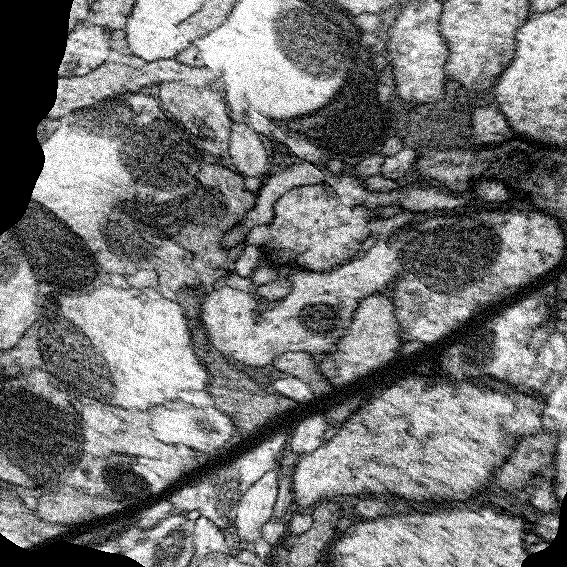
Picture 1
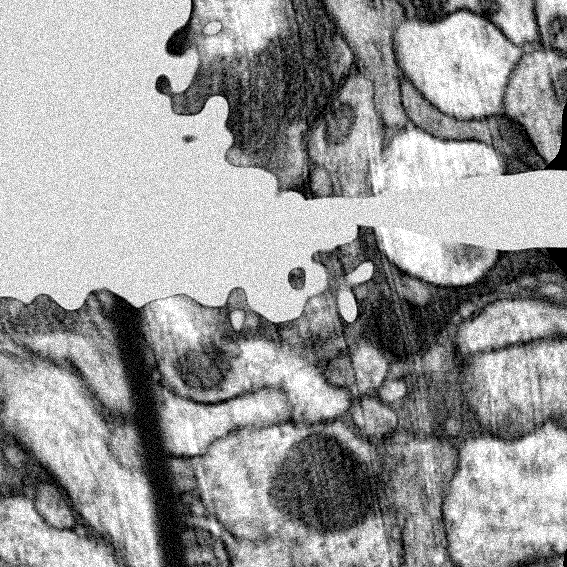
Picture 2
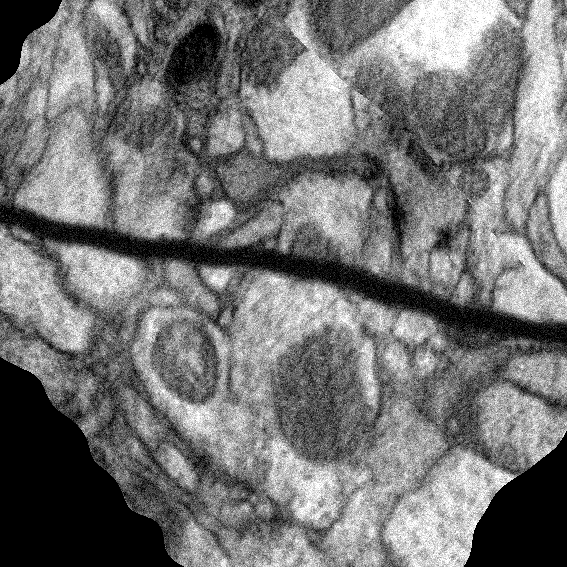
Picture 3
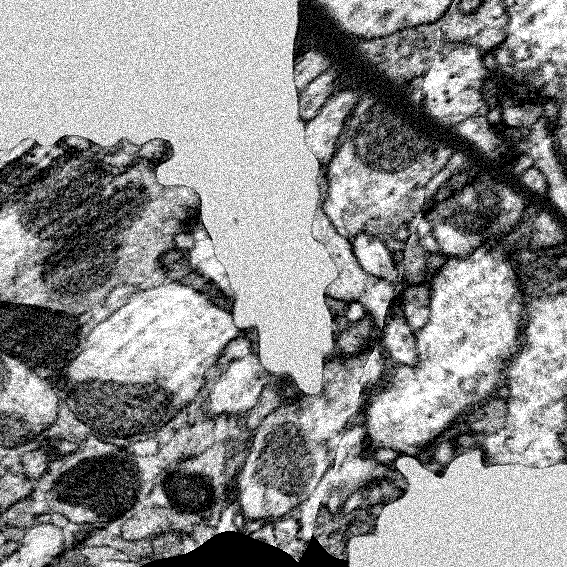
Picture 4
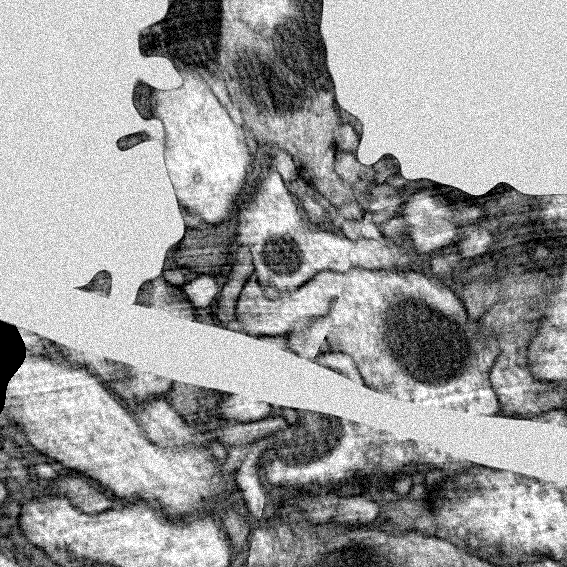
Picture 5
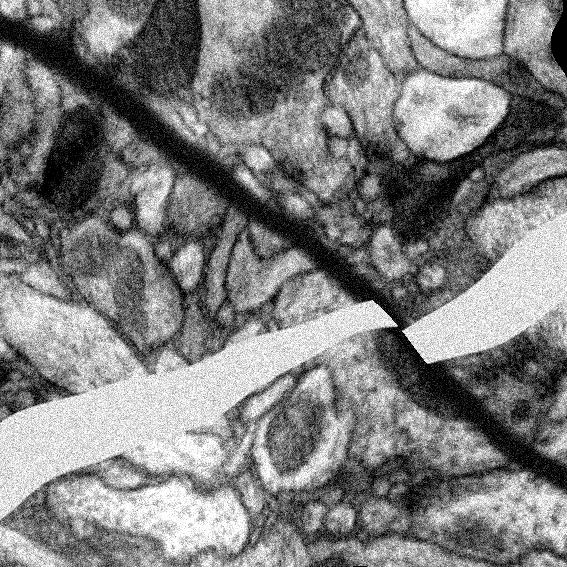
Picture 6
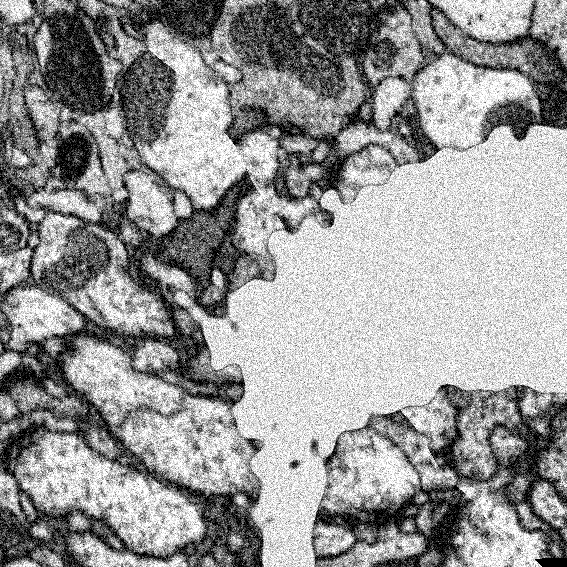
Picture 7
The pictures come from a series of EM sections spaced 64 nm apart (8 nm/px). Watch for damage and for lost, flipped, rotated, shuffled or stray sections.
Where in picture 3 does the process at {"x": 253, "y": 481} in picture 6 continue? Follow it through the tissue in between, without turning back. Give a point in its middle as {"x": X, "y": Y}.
{"x": 99, "y": 352}

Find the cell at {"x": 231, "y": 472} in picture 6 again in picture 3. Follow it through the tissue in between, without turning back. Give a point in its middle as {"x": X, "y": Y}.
{"x": 164, "y": 296}

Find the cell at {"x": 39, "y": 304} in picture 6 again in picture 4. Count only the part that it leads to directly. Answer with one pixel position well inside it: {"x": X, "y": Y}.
{"x": 475, "y": 308}

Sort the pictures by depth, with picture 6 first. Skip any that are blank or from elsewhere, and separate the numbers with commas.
6, 5, 3, 2, 4, 7, 1

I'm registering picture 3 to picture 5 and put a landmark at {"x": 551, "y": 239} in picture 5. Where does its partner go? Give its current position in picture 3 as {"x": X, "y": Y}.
{"x": 465, "y": 422}

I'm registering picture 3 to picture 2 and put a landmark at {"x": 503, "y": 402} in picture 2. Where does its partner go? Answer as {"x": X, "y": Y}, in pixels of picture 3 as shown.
{"x": 505, "y": 435}

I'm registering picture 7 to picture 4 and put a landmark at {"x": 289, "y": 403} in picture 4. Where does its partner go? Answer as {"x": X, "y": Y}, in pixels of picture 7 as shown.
{"x": 132, "y": 261}

